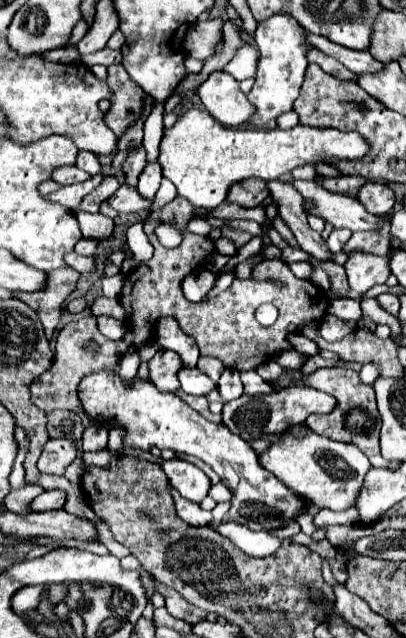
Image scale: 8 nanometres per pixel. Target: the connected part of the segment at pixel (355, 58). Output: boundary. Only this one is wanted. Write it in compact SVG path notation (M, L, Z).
M306 32L306 36L308 36L308 40L310 40L318 50L322 50L324 54L340 60L344 66L348 66L348 70L352 70L352 72L356 72L356 74L376 74L378 70L384 68L382 62L374 60L368 50L366 50L366 52L346 50L344 46L334 44L334 42L330 42L330 40L324 38L324 36L314 36L314 34L310 34L310 32Z

